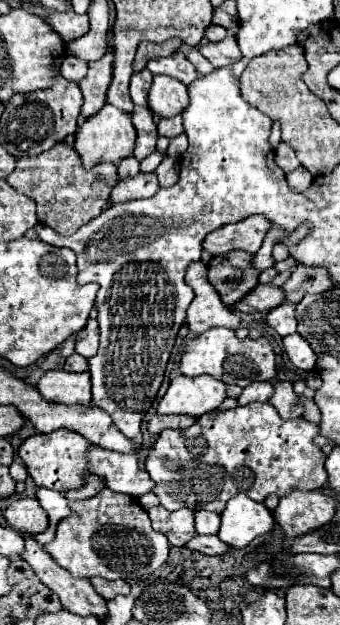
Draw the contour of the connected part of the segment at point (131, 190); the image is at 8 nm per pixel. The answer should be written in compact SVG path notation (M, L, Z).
M141 172L133 178L125 178L119 180L117 186L111 192L111 202L127 202L127 200L135 200L135 198L149 198L159 190L159 180L155 172Z

